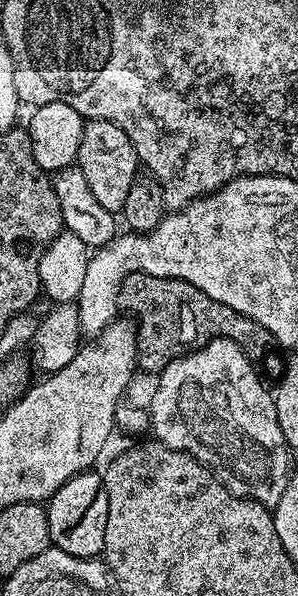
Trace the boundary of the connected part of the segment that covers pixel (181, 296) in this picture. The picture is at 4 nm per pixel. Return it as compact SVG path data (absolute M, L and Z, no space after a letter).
M130 272L117 289L118 307L123 307L133 317L137 342L138 367L152 374L162 372L169 362L195 352L219 336L232 340L252 362L260 362L273 349L269 330L253 318L209 298L197 286L172 276L154 276L144 272Z

